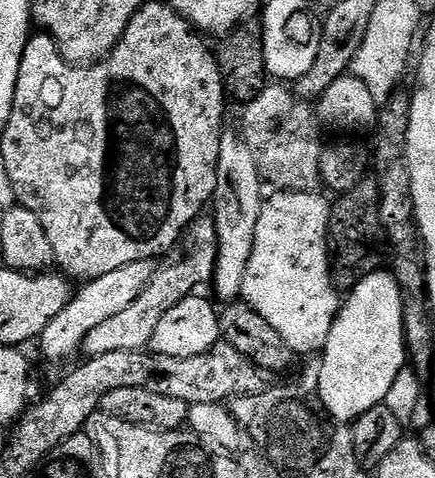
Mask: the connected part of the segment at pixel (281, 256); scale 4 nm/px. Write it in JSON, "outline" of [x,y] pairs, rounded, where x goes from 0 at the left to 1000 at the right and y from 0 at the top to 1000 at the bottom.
{"outline":[[[664,400],[625,404],[623,414],[616,412],[607,421],[600,435],[600,452],[591,452],[591,485],[582,502],[582,531],[572,536],[572,556],[563,561],[563,586],[559,588],[559,613],[554,617],[556,630],[568,632],[591,653],[600,653],[600,661],[609,661],[609,669],[618,669],[618,678],[630,690],[641,697],[646,711],[655,711],[655,720],[664,720],[664,728],[676,732],[680,743],[697,745],[697,741],[715,741],[740,734],[743,726],[752,722],[761,688],[770,676],[770,659],[777,657],[784,638],[784,615],[766,588],[766,540],[756,529],[756,483],[761,477],[761,435],[763,425],[749,423],[740,414],[740,404],[697,404],[692,400]]]}

